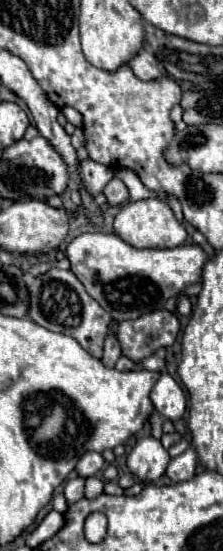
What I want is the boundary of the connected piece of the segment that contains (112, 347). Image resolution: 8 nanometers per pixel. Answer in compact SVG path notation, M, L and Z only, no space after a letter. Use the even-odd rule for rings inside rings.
M113 322L113 326L111 326L111 334L105 340L105 352L103 352L103 358L101 358L101 362L107 368L113 368L115 362L119 360L119 356L121 356L121 346L119 346L119 342L115 338L115 330L117 330L117 322Z

